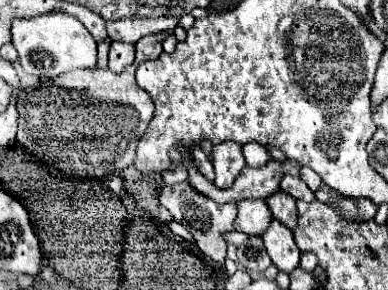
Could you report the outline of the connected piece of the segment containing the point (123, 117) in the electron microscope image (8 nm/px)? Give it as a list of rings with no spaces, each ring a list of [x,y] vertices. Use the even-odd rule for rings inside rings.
[[[164,34],[144,36],[136,44],[136,60],[120,74],[112,70],[100,70],[100,68],[74,70],[52,80],[40,80],[40,84],[22,90],[16,98],[18,144],[24,146],[38,162],[54,166],[60,172],[68,172],[68,176],[78,178],[78,180],[106,178],[106,176],[126,170],[134,160],[138,140],[144,136],[154,116],[154,102],[148,94],[144,94],[144,90],[138,90],[134,72],[140,62],[156,60],[162,54],[162,40],[164,40]]]

